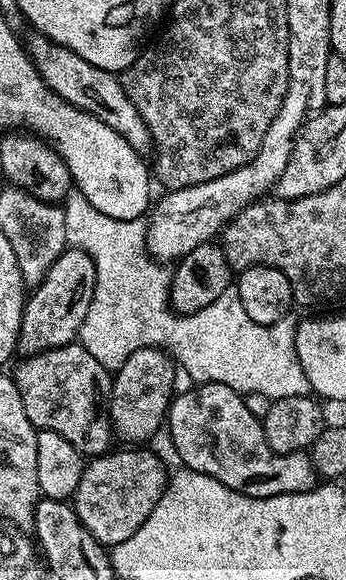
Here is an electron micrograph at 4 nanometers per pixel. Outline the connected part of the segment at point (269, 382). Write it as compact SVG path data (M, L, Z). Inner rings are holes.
M77 189L71 190L66 196L62 212L67 244L75 251L88 253L96 265L92 305L88 305L88 317L84 317L80 325L77 342L81 343L84 349L88 349L88 353L92 353L92 357L96 357L96 361L100 361L100 365L104 365L107 371L118 371L120 365L124 365L124 361L128 361L128 357L136 353L136 349L161 347L181 370L182 367L186 370L187 377L194 379L190 381L195 384L228 385L243 397L263 395L266 401L311 394L308 377L296 357L296 323L293 318L281 319L267 327L256 325L256 321L252 321L252 317L244 313L244 305L240 305L240 297L234 289L216 297L212 305L200 309L194 315L180 315L170 306L171 268L153 258L146 249L145 218L108 217L108 213L100 213L100 209L96 209L96 205L92 205L92 201L88 201L88 197L84 197L84 193Z

